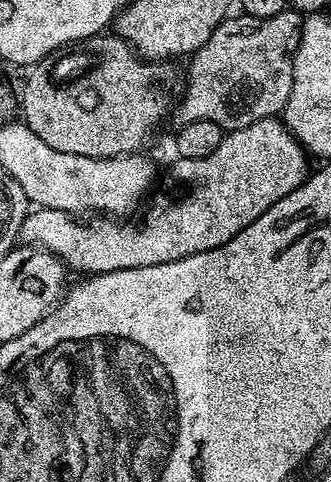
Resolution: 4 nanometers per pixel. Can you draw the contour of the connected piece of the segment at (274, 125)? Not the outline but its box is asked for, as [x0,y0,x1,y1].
[19,116,310,274]

